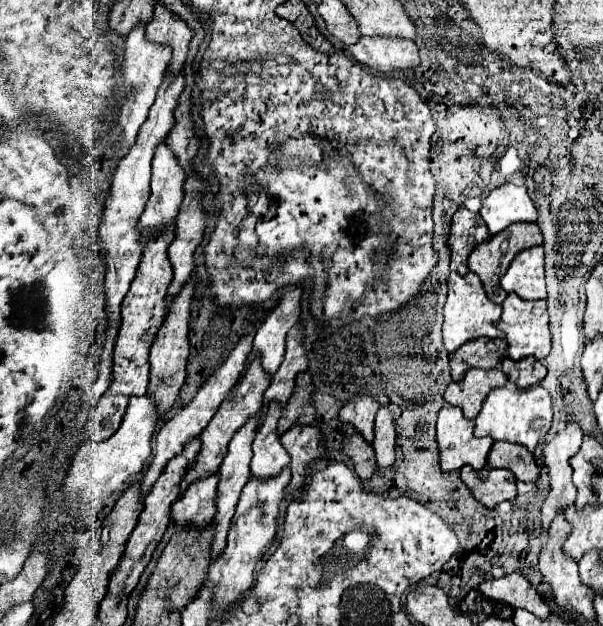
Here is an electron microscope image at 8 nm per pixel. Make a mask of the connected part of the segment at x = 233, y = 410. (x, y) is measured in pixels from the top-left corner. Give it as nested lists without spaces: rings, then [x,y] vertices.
[[[253,361],[253,365],[245,371],[245,377],[241,379],[241,385],[237,387],[237,401],[233,401],[233,405],[225,405],[225,401],[223,401],[221,407],[219,407],[219,411],[215,413],[215,417],[209,421],[209,425],[207,425],[205,431],[201,433],[201,437],[199,437],[199,441],[201,441],[201,451],[199,451],[199,455],[195,457],[195,461],[187,467],[187,471],[185,471],[185,475],[183,475],[183,481],[179,483],[179,495],[183,495],[185,489],[187,489],[193,481],[217,473],[217,469],[219,469],[219,465],[221,465],[221,461],[223,461],[223,457],[225,457],[225,453],[227,453],[227,445],[229,445],[229,441],[233,439],[233,435],[249,421],[249,417],[253,417],[253,415],[259,413],[259,409],[261,409],[261,405],[263,405],[263,391],[269,387],[269,381],[271,381],[271,379],[265,377],[265,371],[261,369],[261,365],[257,365],[257,361]]]

